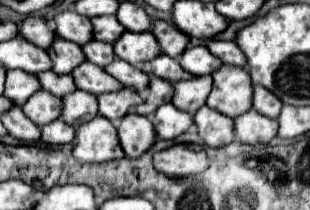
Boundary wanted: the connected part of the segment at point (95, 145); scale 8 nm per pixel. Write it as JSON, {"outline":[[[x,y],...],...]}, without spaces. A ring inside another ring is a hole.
{"outline":[[[96,116],[90,122],[84,122],[76,128],[74,158],[78,162],[108,162],[122,158],[122,146],[116,136],[116,128],[104,116]]]}

